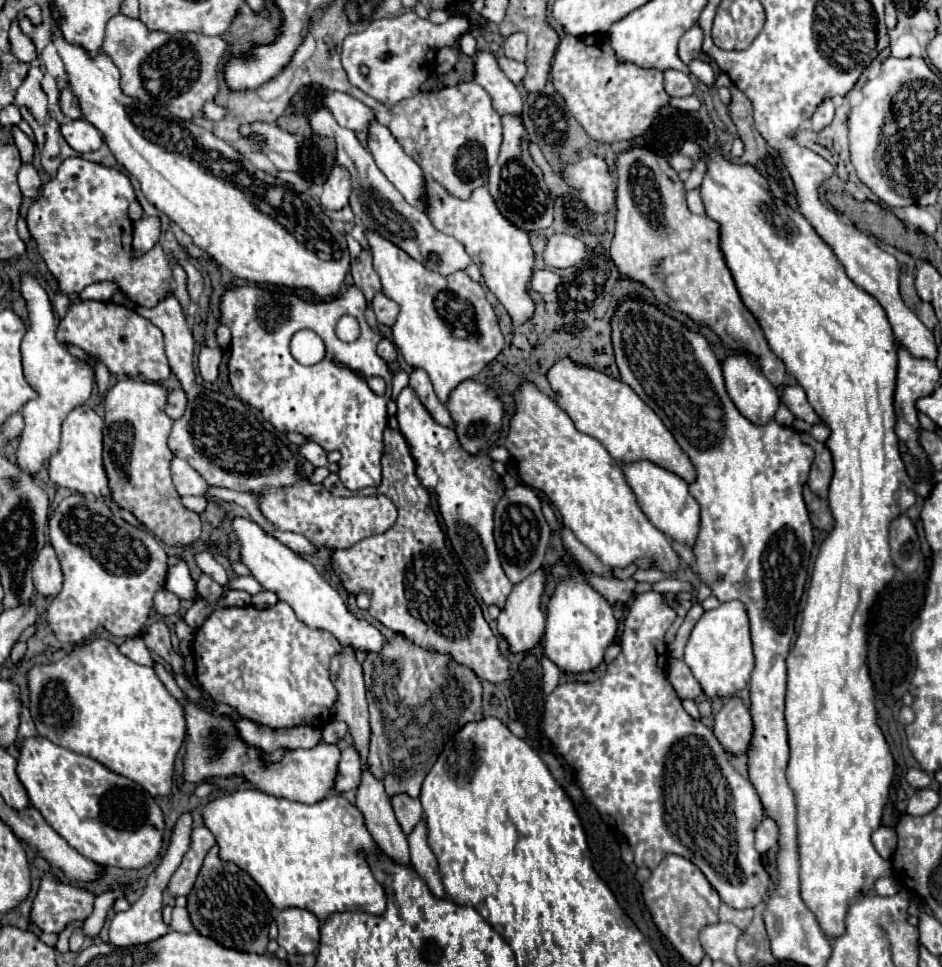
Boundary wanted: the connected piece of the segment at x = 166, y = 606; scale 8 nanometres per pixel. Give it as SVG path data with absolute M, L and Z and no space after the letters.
M161 589L161 591L155 595L153 603L155 603L157 613L161 613L161 615L175 615L175 613L179 611L179 607L181 607L179 597L173 595L173 593L169 593L167 589Z

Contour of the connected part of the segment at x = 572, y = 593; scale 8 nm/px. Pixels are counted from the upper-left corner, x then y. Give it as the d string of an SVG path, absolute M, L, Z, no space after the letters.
M575 571L573 577L567 577L557 585L557 589L555 589L555 593L547 605L547 625L545 625L543 645L545 645L545 655L563 673L587 673L587 671L593 671L595 667L599 667L599 663L605 657L607 647L615 639L615 633L617 633L617 619L613 617L611 605L607 603L607 599L603 599L595 589L591 589L587 585L587 581L583 579L583 575L579 571Z

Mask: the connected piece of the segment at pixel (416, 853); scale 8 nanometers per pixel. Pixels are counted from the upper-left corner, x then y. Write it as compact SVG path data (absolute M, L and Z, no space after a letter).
M421 821L407 839L409 839L409 851L411 851L411 865L413 865L415 873L425 881L425 885L429 887L429 891L435 897L443 899L445 897L445 887L441 883L441 875L439 875L439 869L437 869L437 859L427 845L425 823Z

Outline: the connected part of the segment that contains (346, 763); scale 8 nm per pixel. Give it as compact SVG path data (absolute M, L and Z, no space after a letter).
M349 745L341 753L341 763L339 763L339 775L335 781L335 791L351 791L357 789L361 783L361 757L355 745Z

